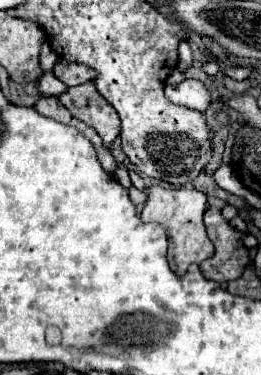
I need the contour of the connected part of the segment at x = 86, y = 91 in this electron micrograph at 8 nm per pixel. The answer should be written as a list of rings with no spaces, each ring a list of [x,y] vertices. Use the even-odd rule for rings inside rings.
[[[91,82],[67,88],[67,92],[59,94],[57,100],[71,112],[73,118],[95,128],[105,148],[109,148],[113,140],[119,136],[121,122],[117,112],[111,104],[105,102],[105,98],[95,90]]]

